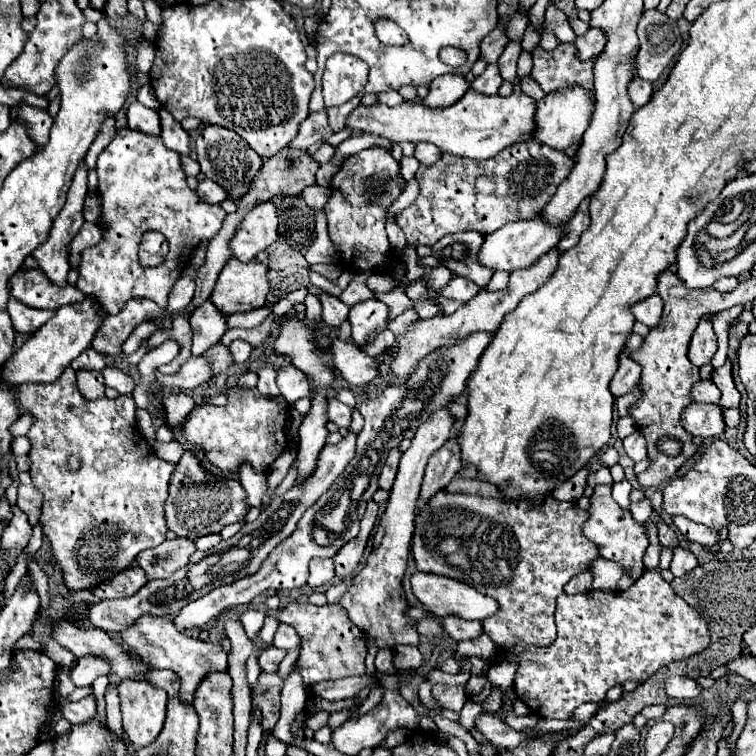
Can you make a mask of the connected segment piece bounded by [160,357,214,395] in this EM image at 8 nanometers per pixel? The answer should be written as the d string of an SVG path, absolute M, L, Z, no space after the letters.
M190 357L186 361L186 365L176 375L162 375L160 387L162 387L164 395L168 395L168 393L174 393L174 391L196 389L196 387L208 383L212 377L214 375L212 375L208 359L204 359L204 357Z

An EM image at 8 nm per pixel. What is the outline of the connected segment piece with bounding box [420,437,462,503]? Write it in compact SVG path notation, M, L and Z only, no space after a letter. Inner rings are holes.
M450 437L430 459L428 459L428 465L426 465L426 471L424 471L424 483L422 483L422 491L420 491L420 501L426 503L438 489L444 489L454 477L456 473L460 471L460 447L456 445L456 437Z

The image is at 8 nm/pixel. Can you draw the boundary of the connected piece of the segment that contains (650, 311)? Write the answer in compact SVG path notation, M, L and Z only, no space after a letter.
M650 295L648 299L636 303L632 307L632 313L646 327L650 327L650 329L656 327L658 321L660 321L660 315L662 315L662 299L660 299L660 295Z

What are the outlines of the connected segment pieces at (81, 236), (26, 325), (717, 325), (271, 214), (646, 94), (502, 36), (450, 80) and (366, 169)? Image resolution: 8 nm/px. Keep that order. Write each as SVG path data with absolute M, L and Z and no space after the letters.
M84 223L80 227L80 233L76 233L72 245L70 245L70 265L72 269L78 269L78 263L80 263L80 253L86 249L86 247L92 247L92 245L98 245L100 243L100 225L96 223Z
M10 297L8 315L12 317L12 325L14 325L16 331L34 333L36 329L40 329L54 315L54 311L34 309L34 307L28 307L22 301L16 301L14 297Z
M736 305L718 313L713 320L714 333L718 335L718 353L712 359L712 367L720 369L727 361L729 324L744 310L742 305Z
M272 201L260 203L254 207L242 223L236 227L234 237L230 239L232 257L240 261L252 261L256 253L268 249L278 237L278 217Z
M634 77L634 81L628 85L628 95L630 95L634 107L640 109L652 97L652 83L648 83L648 81L640 79L640 77Z
M496 27L496 29L492 29L492 31L482 39L482 43L480 43L482 57L484 57L488 63L496 63L498 57L502 55L506 43L508 43L506 29L504 29L504 27Z
M460 75L438 77L436 81L432 81L430 93L424 99L424 103L426 105L434 105L434 107L452 105L452 101L458 101L468 91L468 87L470 85L468 85L466 77L460 77Z
M370 147L364 149L356 155L350 155L348 159L342 161L338 173L330 181L330 199L324 207L326 217L328 217L328 233L336 249L340 251L340 261L346 269L350 271L376 271L376 269L390 269L396 261L398 255L390 249L390 241L384 231L384 221L386 221L386 211L388 207L398 199L402 189L406 187L406 181L400 175L400 163L392 157L390 149L386 147Z

